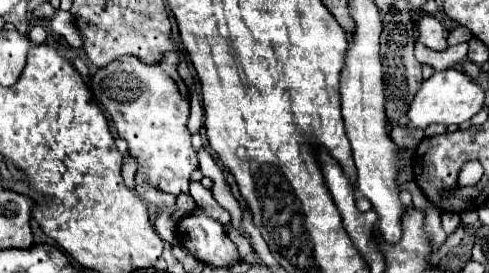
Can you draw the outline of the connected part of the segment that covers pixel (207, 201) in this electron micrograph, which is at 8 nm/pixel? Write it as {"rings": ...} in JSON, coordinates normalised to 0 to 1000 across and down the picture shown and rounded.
{"rings":[[[391,663],[391,722],[403,736],[403,758],[407,758],[419,788],[444,802],[452,824],[468,824],[468,817],[472,817],[468,773],[460,773],[460,766],[440,736],[431,692],[415,685],[407,663]]]}

